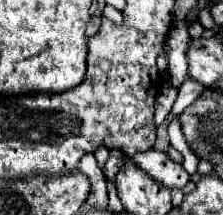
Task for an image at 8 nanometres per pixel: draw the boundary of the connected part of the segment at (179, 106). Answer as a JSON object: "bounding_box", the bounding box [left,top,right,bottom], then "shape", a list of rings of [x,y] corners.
{"bounding_box":[167,77,203,121],"shape":[[[187,77],[185,81],[183,81],[183,87],[179,87],[179,95],[177,95],[177,101],[175,101],[175,105],[173,105],[173,111],[171,111],[171,115],[167,117],[167,121],[171,121],[175,115],[179,115],[189,103],[193,103],[201,93],[203,93],[203,85],[201,83],[197,83],[195,79],[191,79],[191,77]]]}

